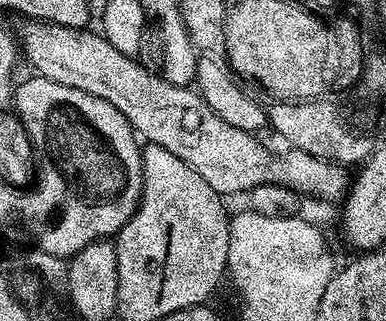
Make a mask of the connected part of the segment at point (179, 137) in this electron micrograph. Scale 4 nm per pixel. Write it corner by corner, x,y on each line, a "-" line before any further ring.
31,21
26,24
28,27
21,35
21,51
29,62
35,66
34,74
40,79
57,81
57,85
69,85
69,89
81,89
81,93
89,93
93,97
101,97
101,101
109,101
124,115
131,123
131,129
140,140
147,143
156,143
161,145
161,149
169,149
169,153
174,153
185,161
213,189
224,197
230,195
242,196
244,193
253,190
257,185
266,183
280,183
286,187
291,187
299,192
300,196
307,197
312,195
315,199
324,199
327,203
338,204
346,196
349,190
349,175
347,179
348,168
342,163
330,163
327,159
318,159
304,151
288,150
288,155
283,155
280,159
274,159
261,144
258,138
253,137
252,132
242,131
233,125
228,125
226,121
221,121
209,105
200,97
198,90
190,86
178,87
170,84
147,67
142,67
138,58
130,55
122,55
98,30
80,29
78,27
62,27
56,23
40,23

